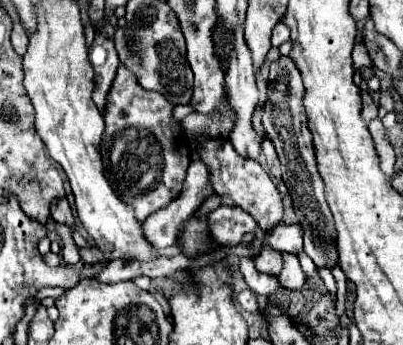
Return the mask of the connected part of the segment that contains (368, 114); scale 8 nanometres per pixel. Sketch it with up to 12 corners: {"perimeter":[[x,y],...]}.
{"perimeter":[[362,91],[362,117],[368,123],[378,117],[378,107],[368,91]]}

